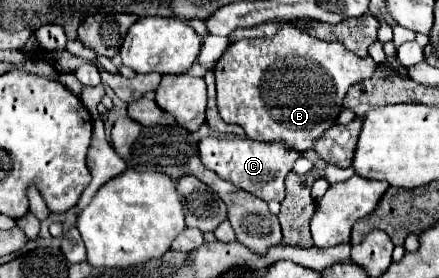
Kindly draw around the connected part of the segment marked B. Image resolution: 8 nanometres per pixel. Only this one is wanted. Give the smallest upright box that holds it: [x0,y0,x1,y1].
[213,24,377,152]

